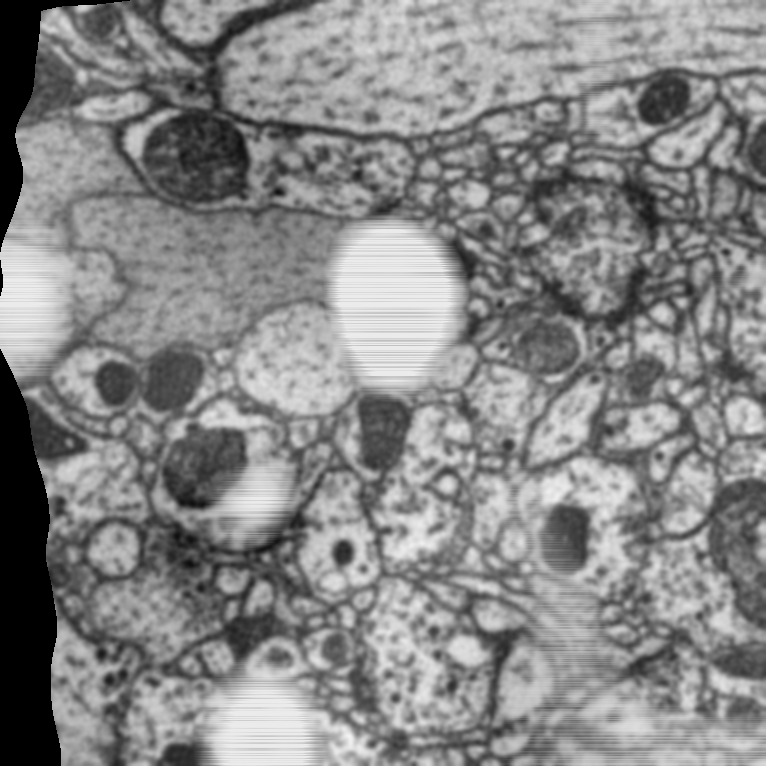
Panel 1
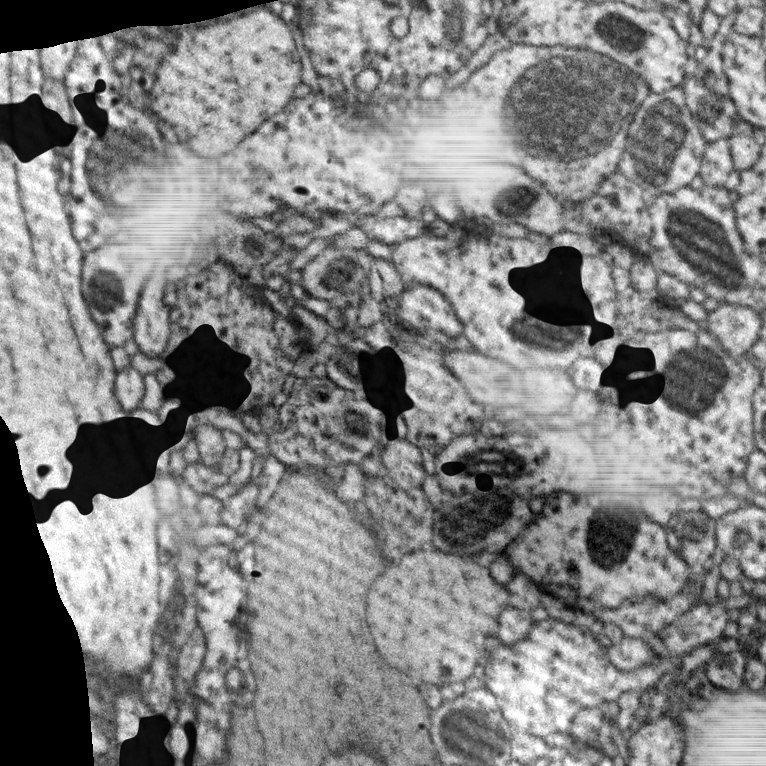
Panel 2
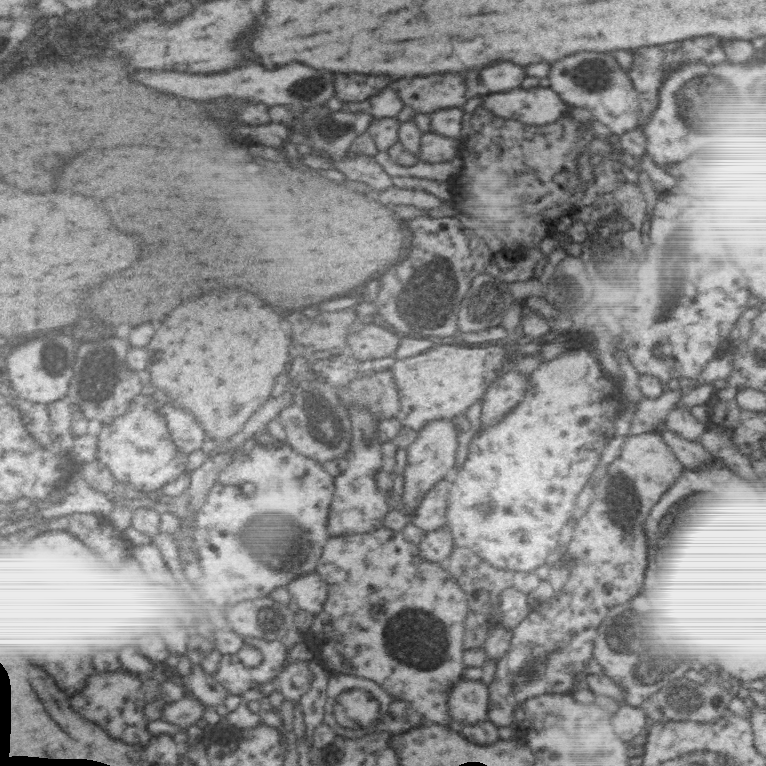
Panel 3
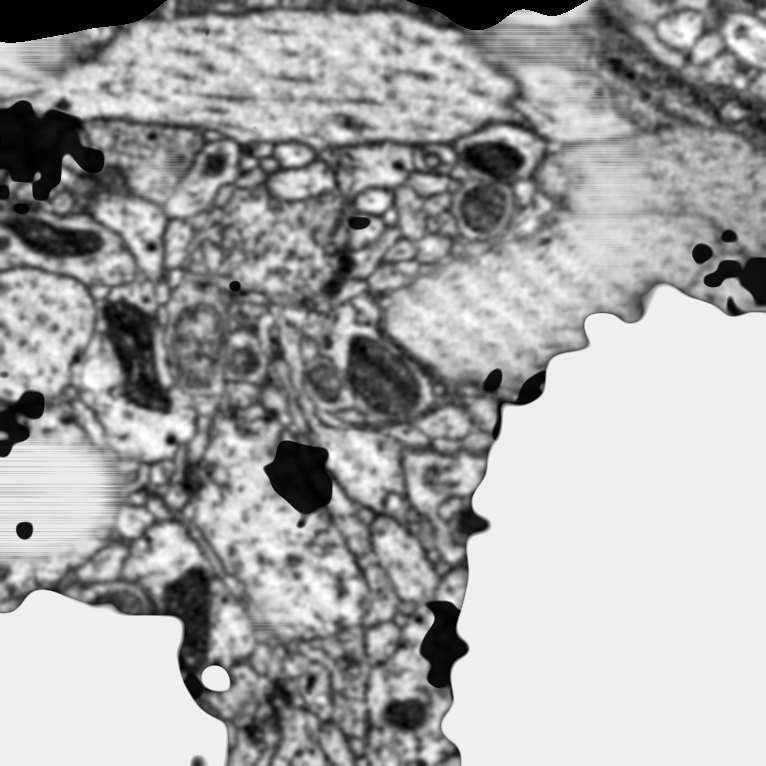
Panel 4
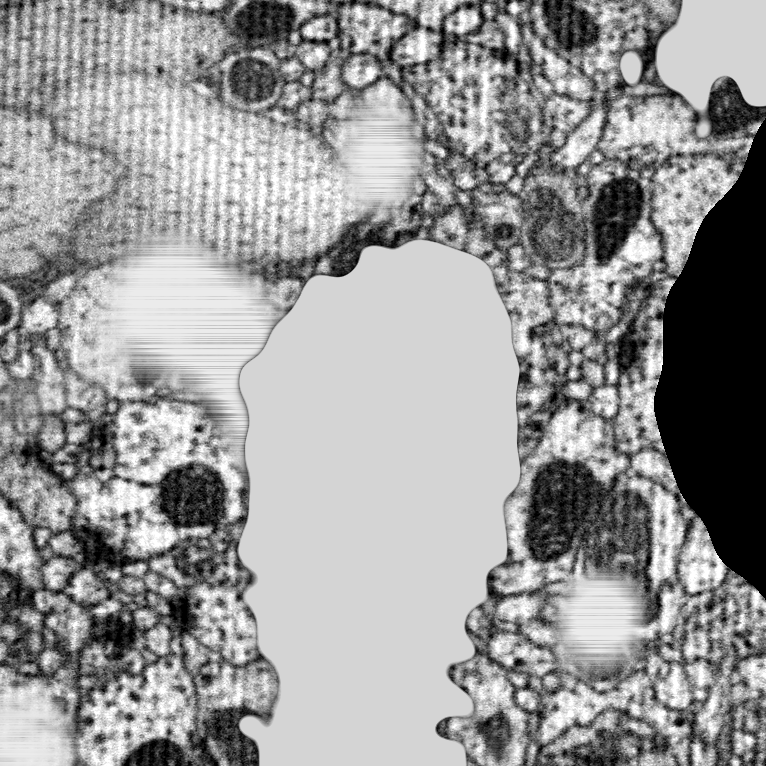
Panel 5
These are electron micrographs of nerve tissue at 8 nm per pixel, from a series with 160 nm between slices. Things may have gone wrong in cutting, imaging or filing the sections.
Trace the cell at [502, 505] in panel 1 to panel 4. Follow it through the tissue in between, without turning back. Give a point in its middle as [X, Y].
[382, 598]

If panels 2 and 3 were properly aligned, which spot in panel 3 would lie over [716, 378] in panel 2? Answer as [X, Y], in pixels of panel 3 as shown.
[414, 658]

